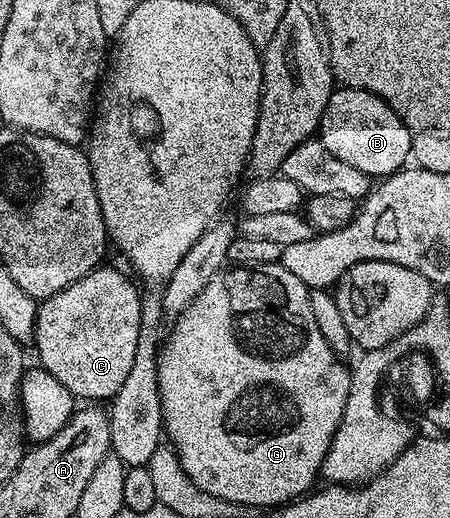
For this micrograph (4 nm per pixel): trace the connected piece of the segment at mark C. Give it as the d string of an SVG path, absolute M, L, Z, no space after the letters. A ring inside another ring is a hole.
M98 265L93 271L88 271L86 275L79 281L75 281L71 285L67 285L59 293L55 293L51 297L40 300L37 308L37 320L35 321L35 329L33 330L32 342L37 343L37 355L40 366L45 368L47 373L51 373L51 377L55 377L55 381L59 381L59 385L66 387L71 394L81 401L101 401L97 399L112 400L113 396L119 393L119 385L123 385L123 380L127 378L127 373L131 373L131 364L135 362L135 349L139 345L139 325L141 324L141 297L142 292L137 291L138 284L132 278L128 279L121 271L116 271L113 267L105 267L106 265Z

